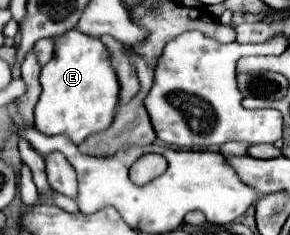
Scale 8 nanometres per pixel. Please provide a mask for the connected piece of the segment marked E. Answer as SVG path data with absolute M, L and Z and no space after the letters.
M76 29L56 37L54 57L40 73L42 93L34 107L34 127L44 135L68 135L74 145L80 145L88 135L104 131L118 103L118 79L110 67L108 49L100 39L92 39Z

